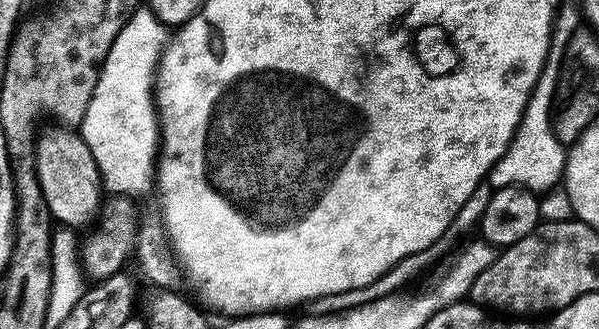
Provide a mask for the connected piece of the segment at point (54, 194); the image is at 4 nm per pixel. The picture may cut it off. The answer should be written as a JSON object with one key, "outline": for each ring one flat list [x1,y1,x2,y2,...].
{"outline":[[80,133,40,139,37,145,37,179,49,213,60,225,62,222,62,227,85,226,93,217,98,217,103,201,101,173,95,164,95,156,91,156,91,148,87,148]]}

